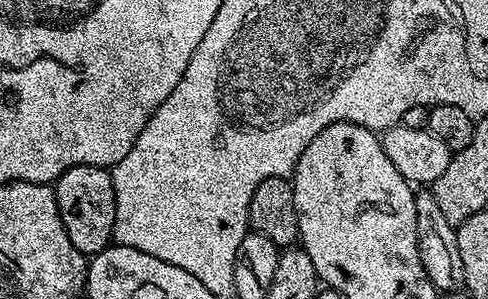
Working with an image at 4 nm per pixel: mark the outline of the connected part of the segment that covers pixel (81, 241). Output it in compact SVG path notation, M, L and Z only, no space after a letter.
M80 165L65 171L53 188L68 241L72 241L72 245L76 245L76 249L80 249L80 253L87 257L96 256L111 246L116 221L116 193L111 172L104 167Z

